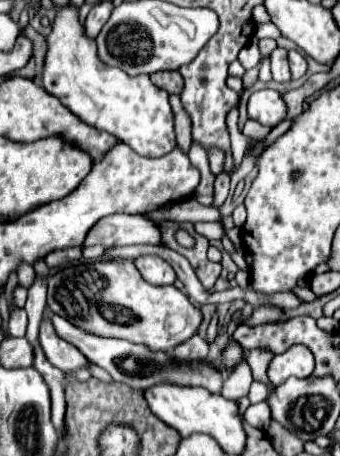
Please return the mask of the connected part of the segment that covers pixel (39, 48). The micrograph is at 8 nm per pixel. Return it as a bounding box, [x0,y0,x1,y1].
[24,24,47,71]

